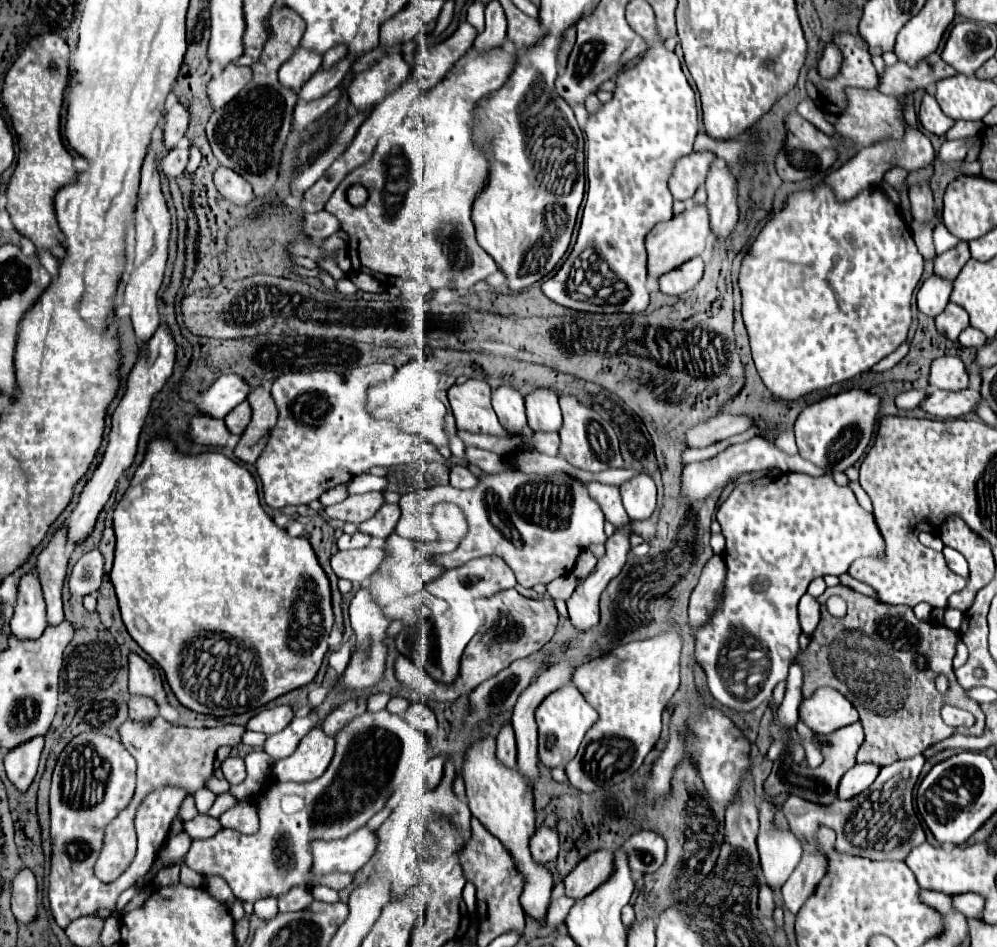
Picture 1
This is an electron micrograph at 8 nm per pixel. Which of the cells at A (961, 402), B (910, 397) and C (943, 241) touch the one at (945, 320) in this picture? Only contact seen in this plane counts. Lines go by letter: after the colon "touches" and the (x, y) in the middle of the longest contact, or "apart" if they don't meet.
A: apart
B: apart
C: apart

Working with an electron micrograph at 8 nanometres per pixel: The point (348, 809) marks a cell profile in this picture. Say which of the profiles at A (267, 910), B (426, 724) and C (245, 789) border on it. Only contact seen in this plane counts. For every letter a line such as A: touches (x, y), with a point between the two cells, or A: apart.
A: touches (265, 897)
B: touches (407, 721)
C: touches (261, 789)

